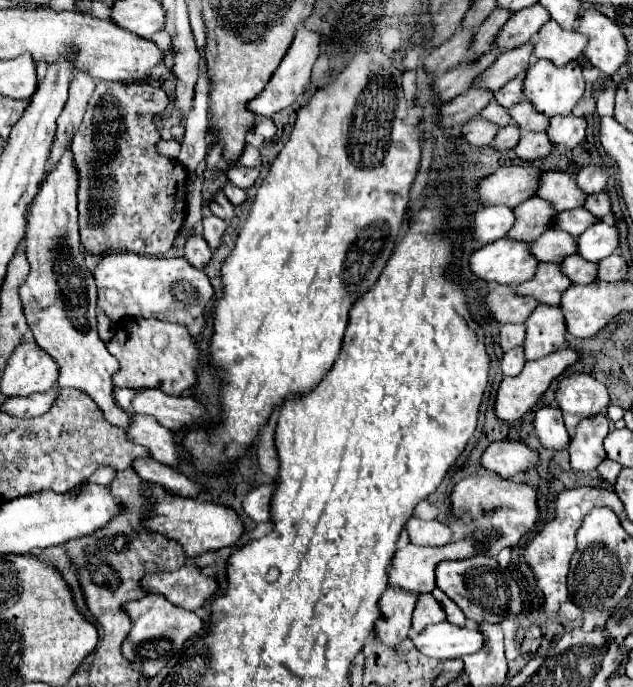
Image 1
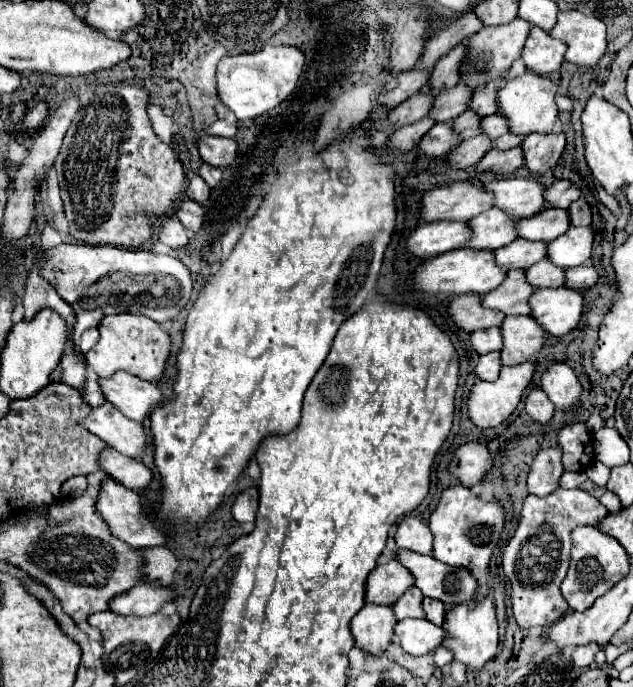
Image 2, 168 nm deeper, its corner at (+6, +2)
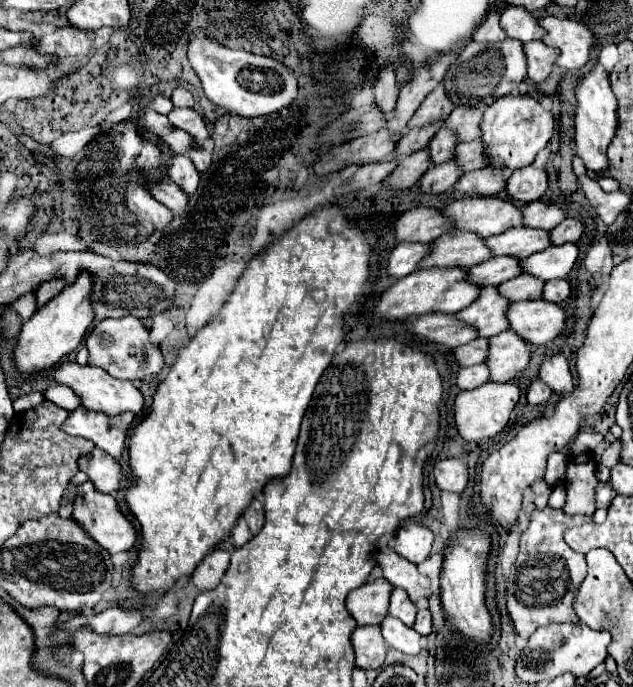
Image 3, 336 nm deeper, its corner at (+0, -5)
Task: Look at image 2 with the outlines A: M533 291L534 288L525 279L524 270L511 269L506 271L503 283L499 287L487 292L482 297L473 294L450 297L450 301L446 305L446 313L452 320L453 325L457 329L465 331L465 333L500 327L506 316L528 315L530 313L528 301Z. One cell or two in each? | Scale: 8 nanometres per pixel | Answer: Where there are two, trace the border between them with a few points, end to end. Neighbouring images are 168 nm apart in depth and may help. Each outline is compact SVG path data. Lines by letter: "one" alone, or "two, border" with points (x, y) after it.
A: two, border (480, 297), (480, 303), (483, 306), (497, 309), (505, 316)

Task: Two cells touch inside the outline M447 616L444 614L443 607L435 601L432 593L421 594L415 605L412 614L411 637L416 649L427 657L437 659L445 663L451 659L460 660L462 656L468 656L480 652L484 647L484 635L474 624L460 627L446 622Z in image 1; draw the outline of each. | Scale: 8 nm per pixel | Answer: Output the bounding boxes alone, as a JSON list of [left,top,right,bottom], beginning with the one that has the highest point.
[[411,593,447,634],[411,622,484,663]]

